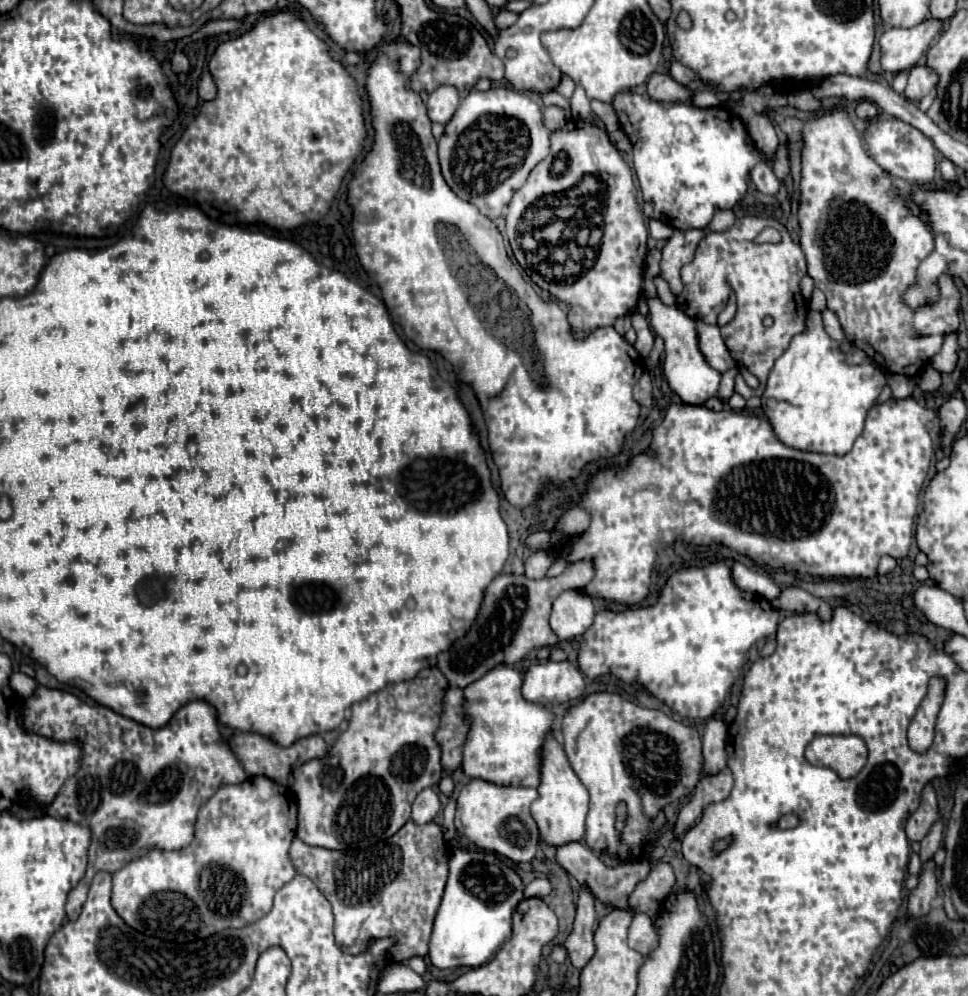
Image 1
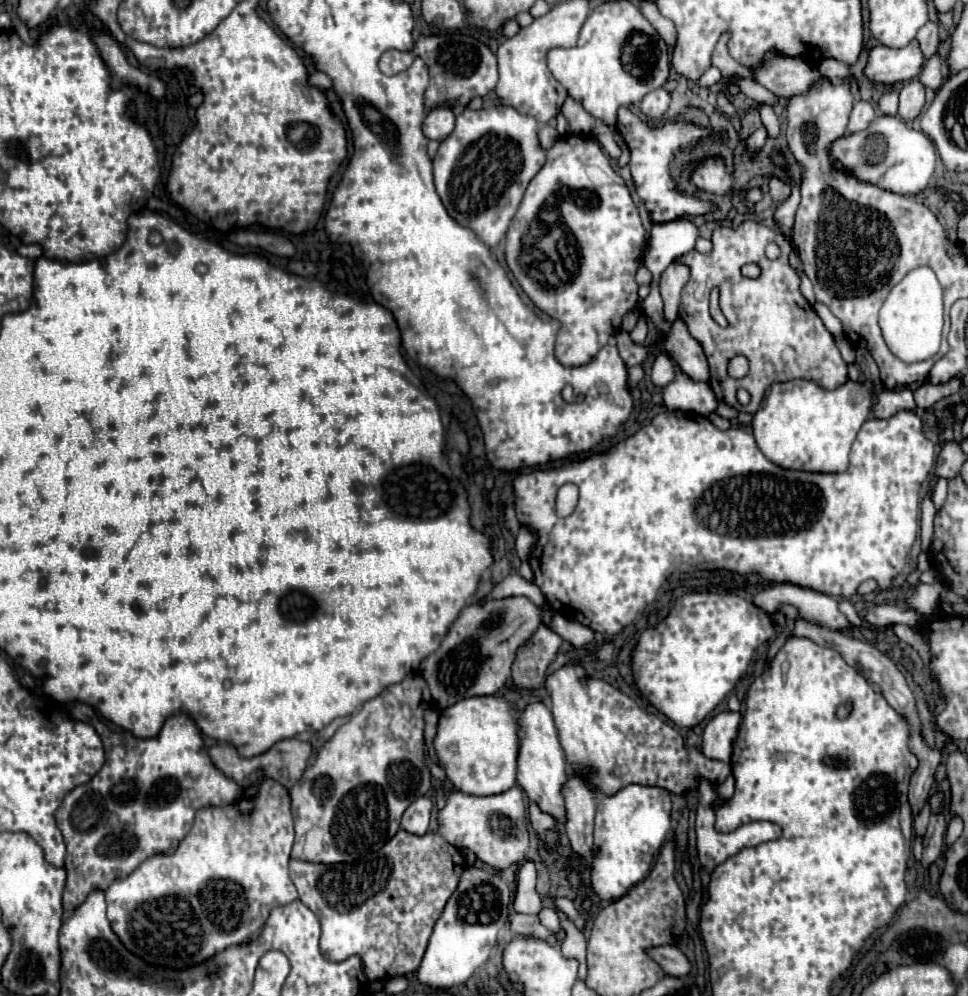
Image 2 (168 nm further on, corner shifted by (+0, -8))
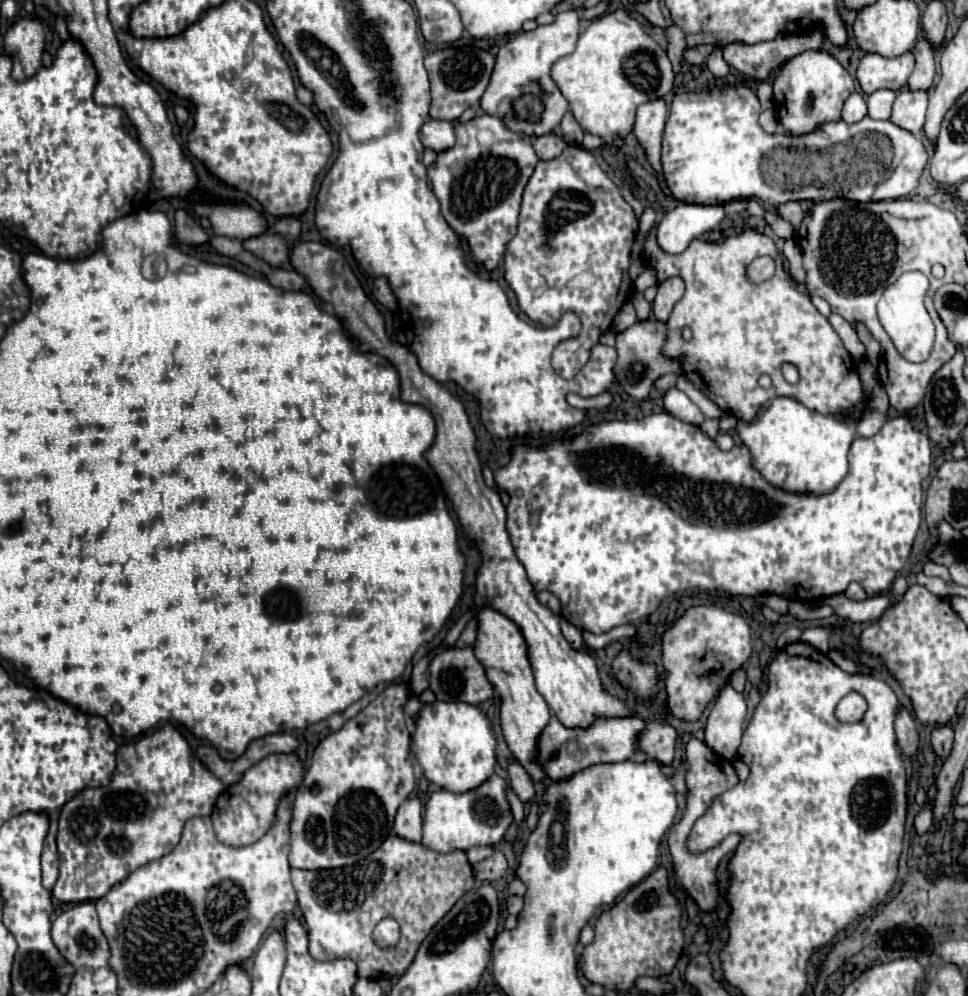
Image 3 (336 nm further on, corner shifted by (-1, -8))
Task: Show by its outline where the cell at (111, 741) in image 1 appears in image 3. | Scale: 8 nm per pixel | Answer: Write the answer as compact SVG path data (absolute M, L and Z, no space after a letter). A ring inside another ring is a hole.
M170 724L152 730L150 734L138 738L136 742L122 744L116 752L118 764L112 774L108 788L84 788L72 800L68 800L60 810L58 820L58 854L60 854L60 878L54 898L62 904L98 900L114 884L118 884L126 874L134 872L142 864L162 858L170 852L182 834L182 828L192 816L209 816L214 802L218 800L224 784L216 778L192 752L186 738Z

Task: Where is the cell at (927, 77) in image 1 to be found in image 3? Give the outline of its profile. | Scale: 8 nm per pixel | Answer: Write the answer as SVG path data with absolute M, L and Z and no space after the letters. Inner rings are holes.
M904 86L896 94L896 102L894 102L890 120L894 124L898 124L900 128L918 134L926 120L926 108L928 108L928 92L926 90L910 90Z

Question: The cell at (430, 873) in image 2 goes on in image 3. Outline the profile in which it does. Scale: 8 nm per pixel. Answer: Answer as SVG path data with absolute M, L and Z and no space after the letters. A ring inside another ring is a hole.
M390 834L376 852L354 866L332 870L292 870L292 884L296 888L298 906L308 926L310 954L316 960L350 958L358 964L358 976L380 980L400 978L406 972L406 968L414 962L422 940L436 926L436 922L456 904L462 894L474 888L474 874L462 850L442 854L424 844L408 842L396 834ZM386 916L398 920L400 924L400 940L392 948L382 948L374 940L374 926Z

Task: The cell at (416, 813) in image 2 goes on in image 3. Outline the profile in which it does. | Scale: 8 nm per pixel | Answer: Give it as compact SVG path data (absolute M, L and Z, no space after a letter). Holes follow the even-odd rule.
M410 798L400 804L394 822L394 832L410 842L422 840L422 802L418 798Z

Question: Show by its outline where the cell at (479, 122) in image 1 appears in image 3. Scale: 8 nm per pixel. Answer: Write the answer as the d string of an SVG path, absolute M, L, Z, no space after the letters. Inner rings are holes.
M482 114L476 116L468 122L456 122L456 144L454 148L448 148L446 152L440 152L436 162L428 168L428 178L432 184L432 190L440 202L442 208L442 216L446 218L446 222L450 224L450 228L468 240L470 250L474 260L484 266L486 270L492 270L498 266L508 240L512 240L512 236L516 234L516 226L518 226L518 212L520 212L520 202L522 202L522 192L524 186L528 184L536 164L538 164L538 156L532 148L530 136L526 136L524 132L512 132L506 122L498 116L490 116L490 114ZM480 132L488 132L490 140L480 140Z

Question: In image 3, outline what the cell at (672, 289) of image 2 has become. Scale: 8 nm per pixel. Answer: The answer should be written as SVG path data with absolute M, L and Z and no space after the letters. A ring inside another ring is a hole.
M674 276L674 278L668 278L664 282L658 284L658 294L652 302L652 310L654 310L654 316L656 320L660 322L666 322L670 318L670 312L674 308L674 304L682 298L684 294L684 280Z

